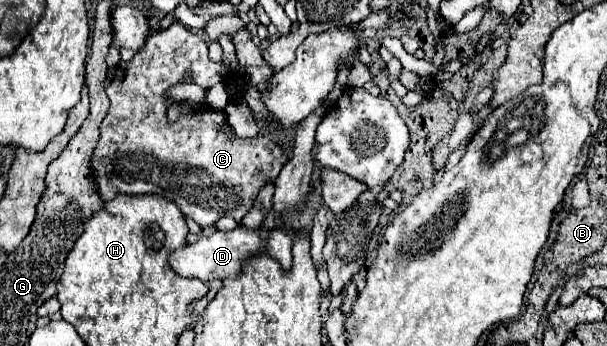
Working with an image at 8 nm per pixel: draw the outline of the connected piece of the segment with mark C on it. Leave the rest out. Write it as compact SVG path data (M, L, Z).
M179 21L153 33L147 47L131 61L117 63L105 87L113 113L107 113L103 119L101 137L91 155L91 175L95 175L99 197L111 201L117 193L159 193L177 203L183 215L195 219L201 227L215 225L221 217L241 221L253 207L263 183L277 179L287 157L269 137L223 137L219 125L225 117L217 109L199 109L193 115L169 123L163 93L171 85L185 81L187 73L191 75L189 81L213 87L229 75L229 67L213 63L201 35L189 31Z

